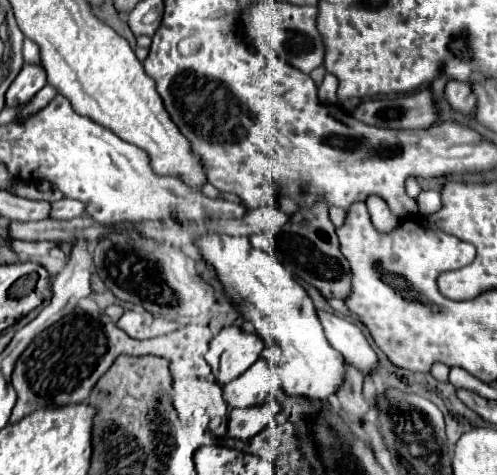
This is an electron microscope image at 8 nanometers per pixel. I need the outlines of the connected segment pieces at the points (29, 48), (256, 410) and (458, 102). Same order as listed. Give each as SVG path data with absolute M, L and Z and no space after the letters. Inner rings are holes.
M24 40L24 48L22 48L22 56L24 56L24 62L26 64L34 64L34 66L42 66L42 60L40 60L40 50L38 50L38 44L32 42L32 40Z
M274 398L262 406L236 408L230 412L228 436L238 438L238 440L248 440L254 434L258 434L260 430L264 430L278 412L280 412L280 404Z
M450 80L446 84L446 98L452 104L452 108L460 110L462 114L468 114L476 108L476 94L472 92L472 86L468 82Z

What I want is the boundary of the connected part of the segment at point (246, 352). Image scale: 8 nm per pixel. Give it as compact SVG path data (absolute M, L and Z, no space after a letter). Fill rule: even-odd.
M226 326L210 340L206 362L210 364L216 382L226 384L246 372L260 358L262 350L264 342L258 334L238 326Z

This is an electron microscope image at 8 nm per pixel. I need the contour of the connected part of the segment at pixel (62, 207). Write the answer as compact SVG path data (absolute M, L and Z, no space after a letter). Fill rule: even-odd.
M62 198L50 206L50 218L52 220L70 220L70 218L78 218L78 216L84 216L82 202Z

